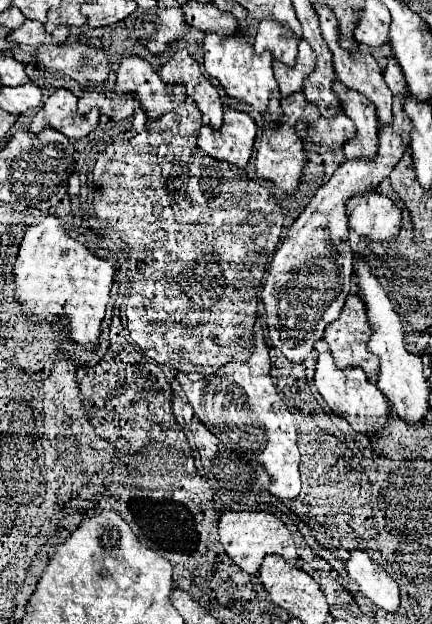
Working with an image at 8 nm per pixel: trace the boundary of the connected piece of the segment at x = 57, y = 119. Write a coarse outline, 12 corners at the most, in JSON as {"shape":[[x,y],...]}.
{"shape":[[57,87],[29,129],[55,127],[71,141],[89,135],[99,111],[77,113],[77,97]]}

